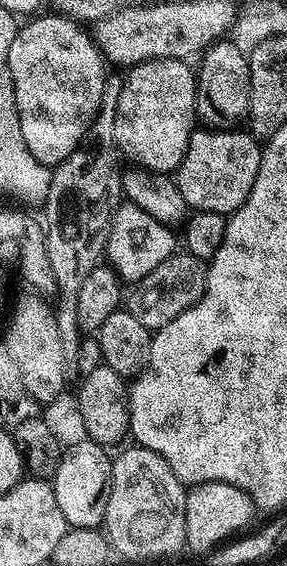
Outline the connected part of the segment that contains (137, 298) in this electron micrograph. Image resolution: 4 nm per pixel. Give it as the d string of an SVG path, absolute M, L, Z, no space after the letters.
M186 250L177 251L166 262L154 266L150 274L146 274L141 280L135 281L132 288L127 289L122 304L127 312L134 314L142 326L150 329L158 329L174 322L178 314L182 314L190 305L200 299L204 292L205 265L196 257L191 256Z

